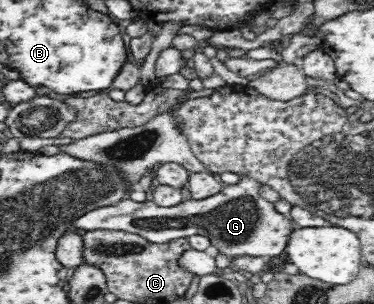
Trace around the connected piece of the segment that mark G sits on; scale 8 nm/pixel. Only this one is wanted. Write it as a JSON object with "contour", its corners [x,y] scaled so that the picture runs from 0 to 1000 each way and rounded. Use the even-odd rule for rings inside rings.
{"contour":[[[644,579],[634,602],[610,609],[591,632],[543,658],[513,651],[471,671],[433,681],[409,661],[358,664],[334,651],[310,671],[275,678],[235,697],[201,724],[198,750],[227,757],[321,757],[364,770],[404,796],[441,803],[455,789],[535,770],[561,783],[564,803],[586,826],[626,845],[666,839],[719,849],[746,842],[773,789],[789,740],[781,724],[735,694],[693,632],[701,605],[666,579]]]}

